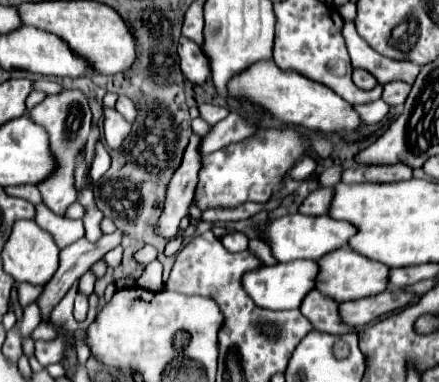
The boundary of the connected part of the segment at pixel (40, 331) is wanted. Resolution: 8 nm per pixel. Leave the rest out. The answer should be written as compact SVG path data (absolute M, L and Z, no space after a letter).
M50 322L40 323L33 331L31 338L37 340L53 340L54 339L54 326Z

